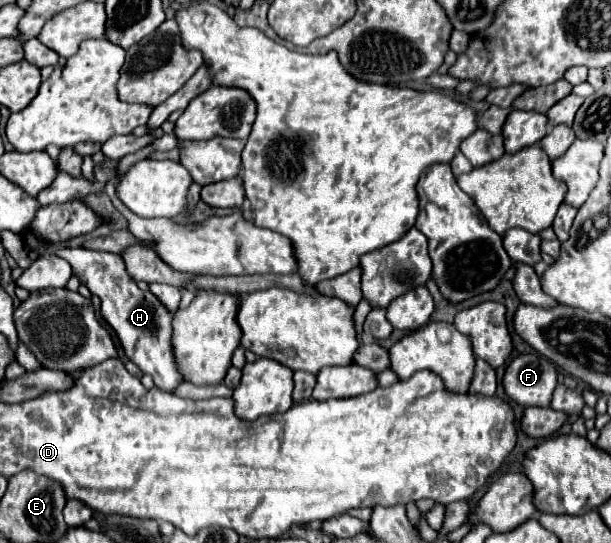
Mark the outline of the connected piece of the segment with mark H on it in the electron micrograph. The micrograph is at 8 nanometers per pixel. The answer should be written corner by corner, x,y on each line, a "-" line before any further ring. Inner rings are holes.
60,248
54,250
54,256
64,258
72,266
72,276
76,276
80,284
100,298
100,314
104,322
116,332
126,358
132,360
144,374
150,374
158,388
172,392
172,388
182,382
182,376
174,366
170,350
172,314
160,304
160,300
154,298
152,292
142,292
136,286
136,282
126,274
118,254
92,252
84,248

